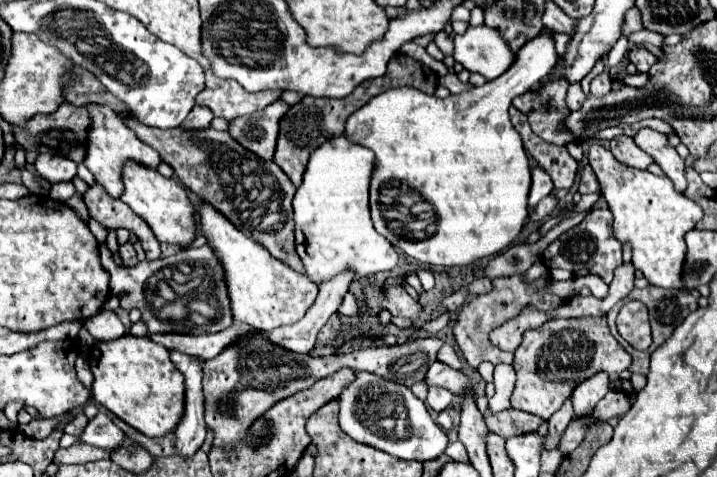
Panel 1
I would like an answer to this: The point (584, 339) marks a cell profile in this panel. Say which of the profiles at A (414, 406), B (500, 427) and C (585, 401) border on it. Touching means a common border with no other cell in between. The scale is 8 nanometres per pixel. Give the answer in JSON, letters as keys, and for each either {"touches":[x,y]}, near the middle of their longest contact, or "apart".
{"A":"apart","B":{"touches":[528,413]},"C":{"touches":[587,379]}}

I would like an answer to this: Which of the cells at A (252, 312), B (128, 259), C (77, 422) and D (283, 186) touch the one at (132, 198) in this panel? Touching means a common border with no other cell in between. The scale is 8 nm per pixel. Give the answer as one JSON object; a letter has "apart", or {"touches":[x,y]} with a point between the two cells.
{"A":{"touches":[198,221]},"B":"apart","C":"apart","D":{"touches":[179,181]}}

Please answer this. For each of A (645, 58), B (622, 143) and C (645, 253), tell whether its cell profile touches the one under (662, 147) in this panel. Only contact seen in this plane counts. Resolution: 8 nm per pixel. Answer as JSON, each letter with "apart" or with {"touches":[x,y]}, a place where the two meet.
{"A":"apart","B":{"touches":[642,149]},"C":{"touches":[673,184]}}

